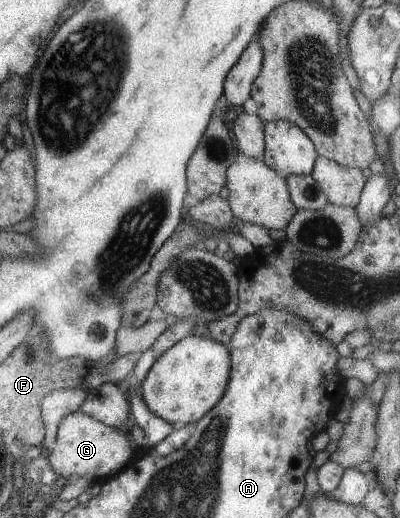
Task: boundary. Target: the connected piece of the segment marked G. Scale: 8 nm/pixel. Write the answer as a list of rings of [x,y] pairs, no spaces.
[[[77,410],[66,415],[58,426],[54,447],[49,451],[48,455],[49,467],[50,470],[54,469],[55,473],[62,475],[62,477],[90,475],[95,481],[104,481],[118,473],[132,461],[134,448],[134,442],[128,433],[120,433],[116,428],[95,420],[90,414]]]

